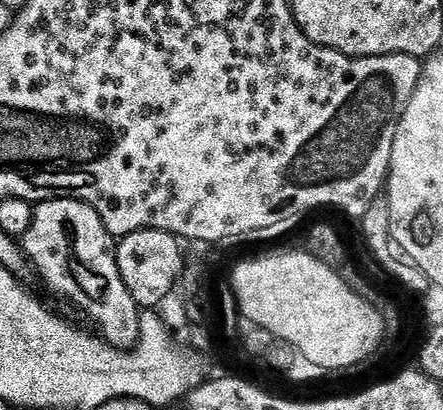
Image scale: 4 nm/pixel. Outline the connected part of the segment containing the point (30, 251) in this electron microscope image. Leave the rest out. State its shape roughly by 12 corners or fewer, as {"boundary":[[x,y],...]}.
{"boundary":[[42,200],[32,271],[105,343],[141,338],[115,237],[81,200]]}

